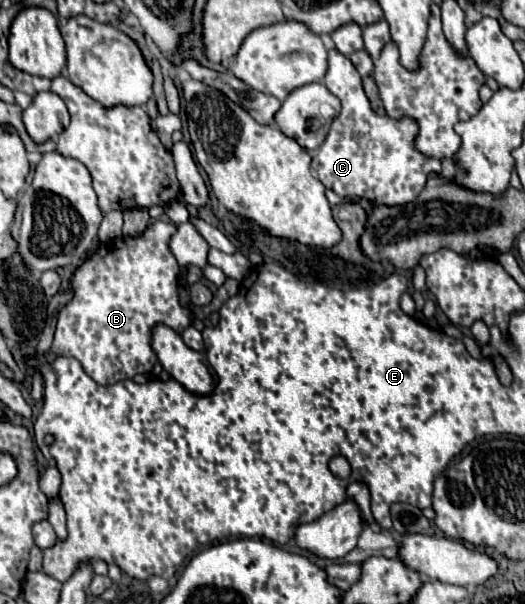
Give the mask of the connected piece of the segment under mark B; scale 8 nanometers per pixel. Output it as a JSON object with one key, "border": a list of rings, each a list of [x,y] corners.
{"border":[[[157,221],[139,237],[117,237],[101,245],[99,251],[73,273],[75,297],[59,311],[51,351],[55,355],[79,359],[87,375],[99,385],[113,385],[125,379],[133,379],[137,373],[151,371],[153,363],[157,361],[157,355],[151,349],[151,329],[157,323],[167,323],[177,333],[182,333],[193,321],[191,309],[181,307],[177,299],[179,265],[167,245],[173,233],[175,233],[173,223]]]}

